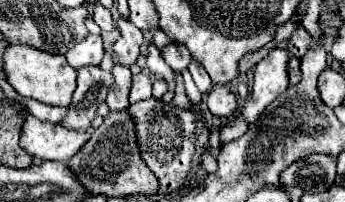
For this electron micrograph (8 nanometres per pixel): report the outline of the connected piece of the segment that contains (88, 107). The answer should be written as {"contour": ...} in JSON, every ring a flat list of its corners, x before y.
{"contour":[[88,65,84,69,78,69,78,87,62,125,72,129,88,129,90,121,96,117,98,105,104,103,110,87,112,73,104,71,100,65]]}

